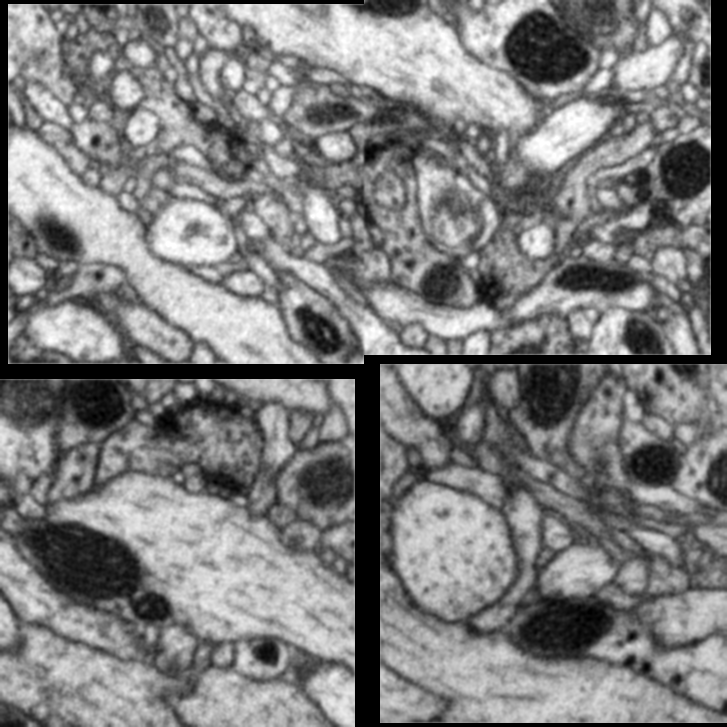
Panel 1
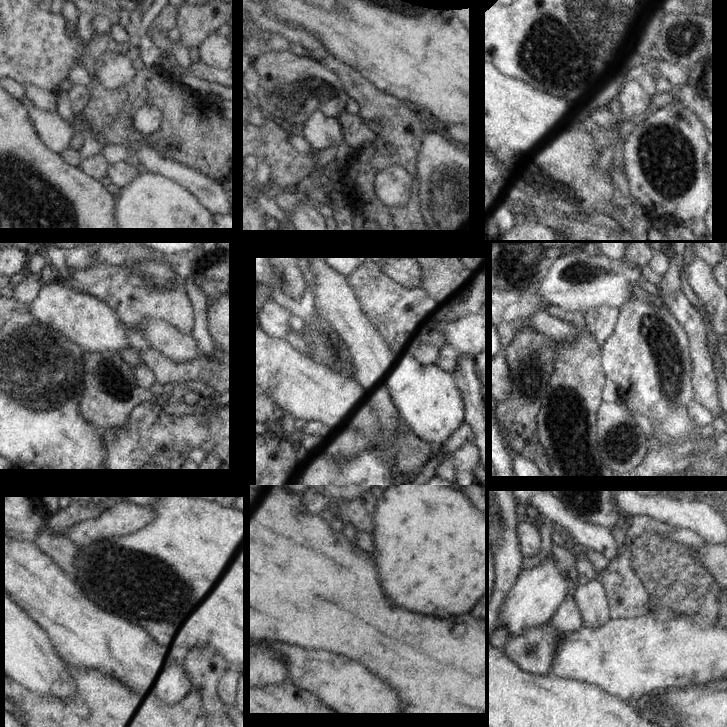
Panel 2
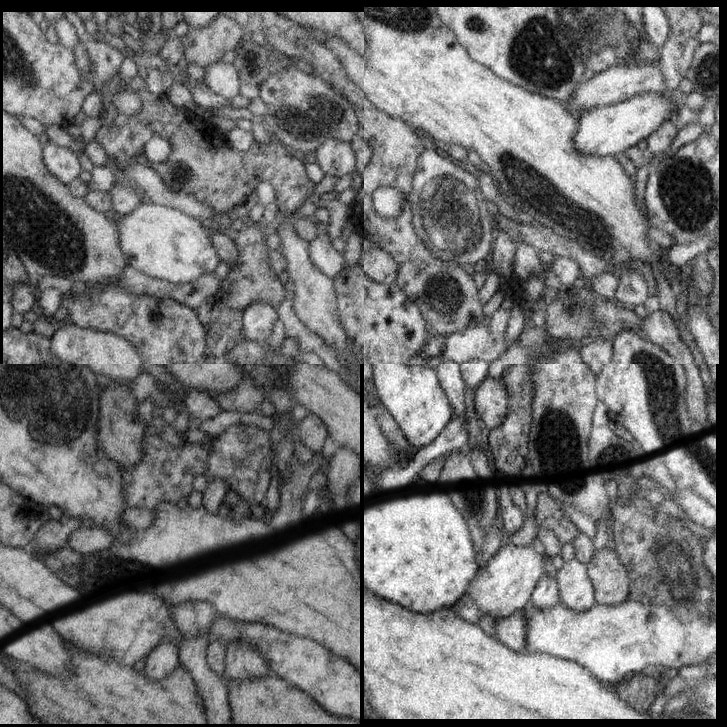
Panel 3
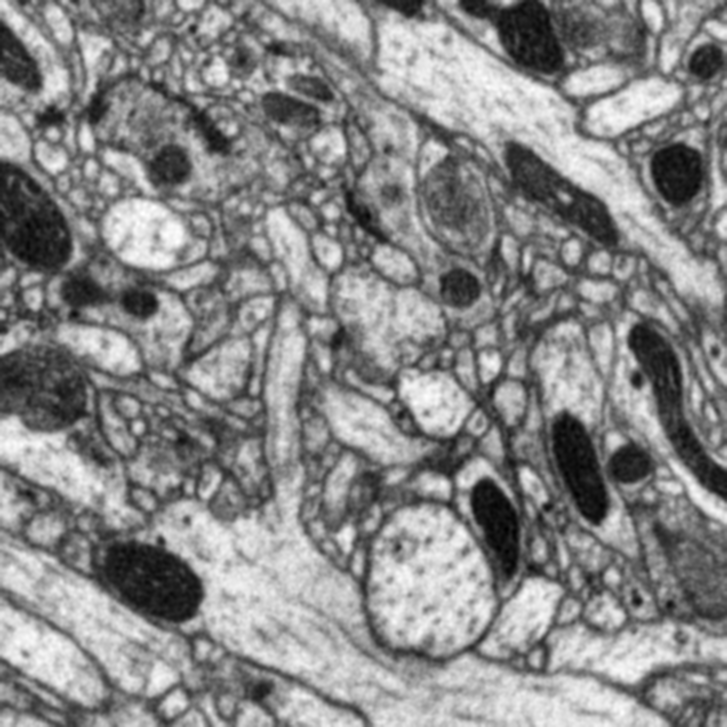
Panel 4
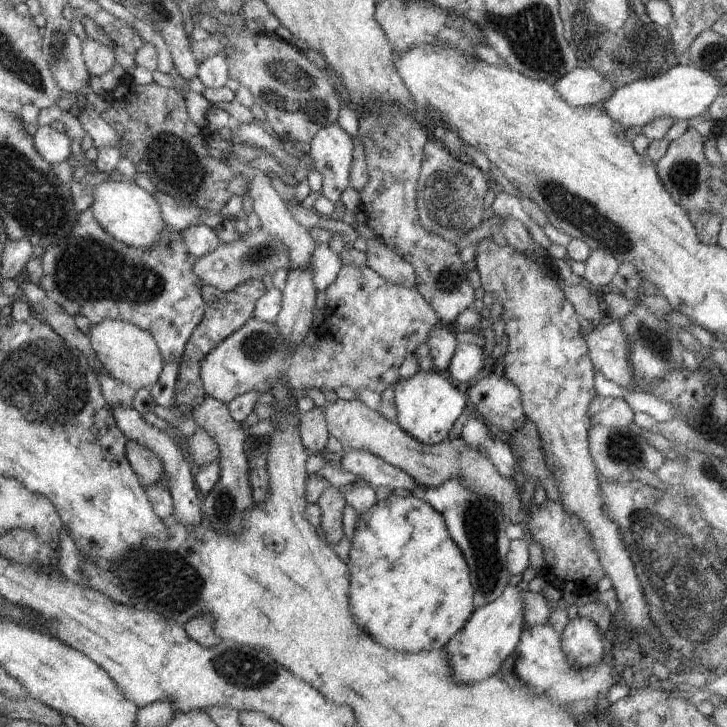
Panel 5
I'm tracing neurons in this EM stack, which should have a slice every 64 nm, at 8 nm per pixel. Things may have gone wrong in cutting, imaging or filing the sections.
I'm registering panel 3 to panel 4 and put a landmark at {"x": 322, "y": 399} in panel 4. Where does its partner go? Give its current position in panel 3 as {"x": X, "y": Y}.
{"x": 319, "y": 399}

